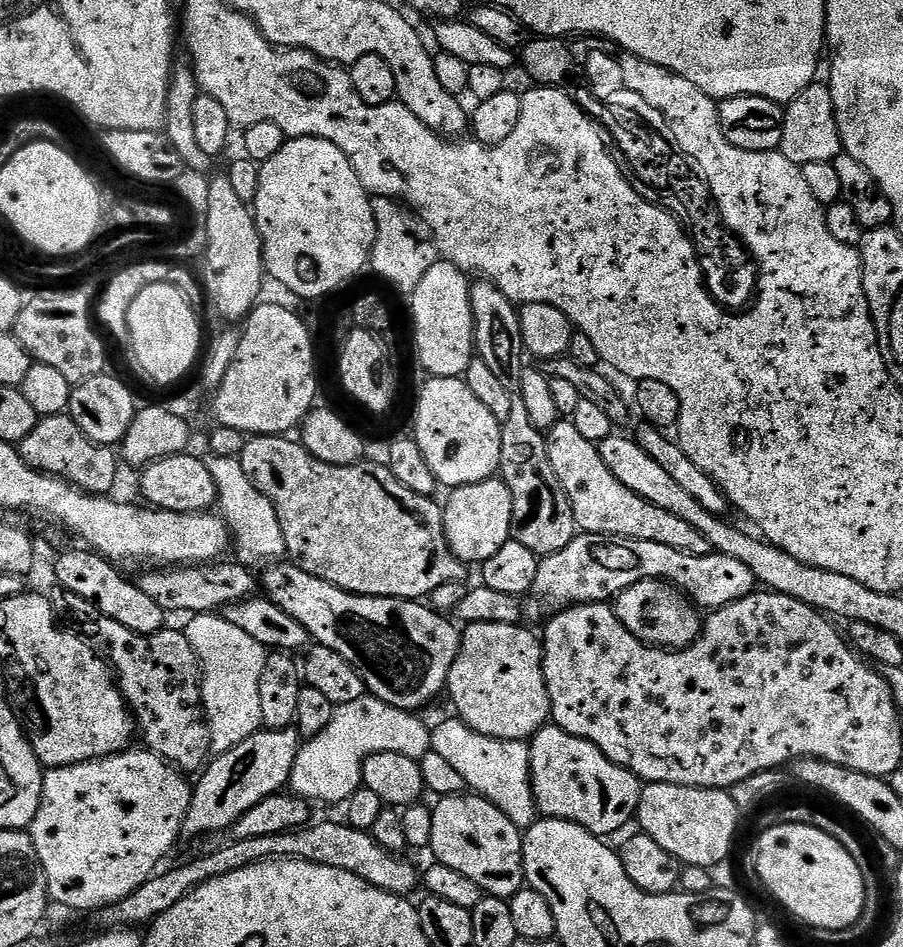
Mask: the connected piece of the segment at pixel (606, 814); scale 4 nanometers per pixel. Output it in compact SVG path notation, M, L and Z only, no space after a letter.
M547 723L539 728L535 736L531 737L528 744L530 750L530 778L534 790L534 802L537 813L550 820L569 820L582 826L590 834L601 838L609 838L619 828L624 828L628 823L633 823L634 817L640 811L640 790L642 781L630 770L610 762L594 742L586 738L578 738L557 724Z

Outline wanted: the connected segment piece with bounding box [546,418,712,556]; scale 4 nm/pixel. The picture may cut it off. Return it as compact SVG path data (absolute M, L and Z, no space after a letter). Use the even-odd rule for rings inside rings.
M571 419L557 420L553 428L547 429L546 439L550 466L554 466L554 474L558 475L563 489L568 492L576 526L581 533L618 536L622 540L662 542L662 546L674 546L674 550L695 556L706 556L712 552L710 542L706 542L694 526L682 522L682 518L674 518L674 514L666 514L666 510L658 510L658 506L626 490L626 486L622 486L607 469L606 462L602 462L599 447L582 438L582 434L574 430Z

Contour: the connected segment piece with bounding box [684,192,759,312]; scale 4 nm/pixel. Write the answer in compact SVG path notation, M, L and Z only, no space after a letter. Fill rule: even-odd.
M684 192L684 196L692 196L692 200L684 204L684 209L692 223L692 230L696 231L691 242L695 246L700 272L705 276L714 301L726 310L736 312L745 309L753 301L759 287L759 271L755 261L748 255L748 250L739 237L721 224L718 219L719 209L714 200L704 204L702 192Z

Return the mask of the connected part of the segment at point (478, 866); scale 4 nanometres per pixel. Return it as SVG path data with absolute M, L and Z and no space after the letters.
M461 794L459 796L442 796L435 801L432 808L434 818L434 834L430 852L433 852L435 859L441 864L450 866L450 870L458 870L458 874L466 874L470 882L479 886L485 894L497 896L500 900L511 900L514 894L525 887L524 879L524 837L522 830L498 810L488 800L475 794Z

